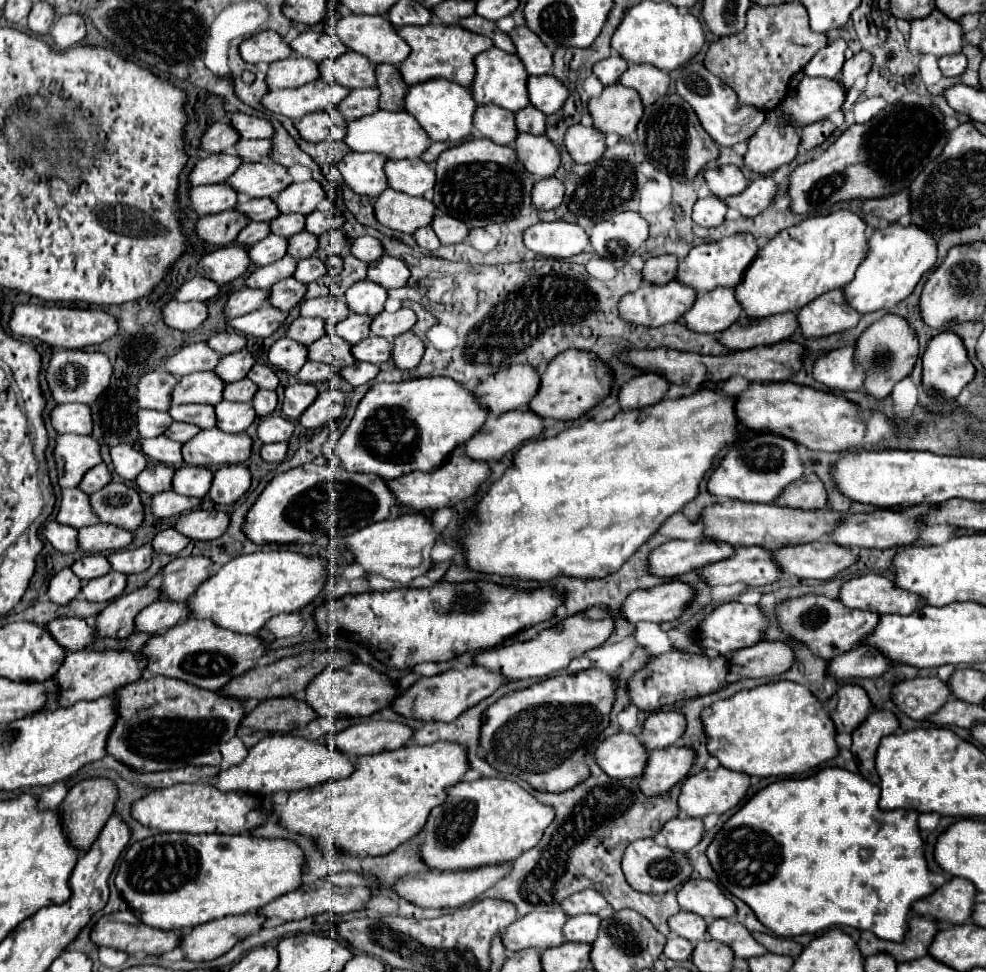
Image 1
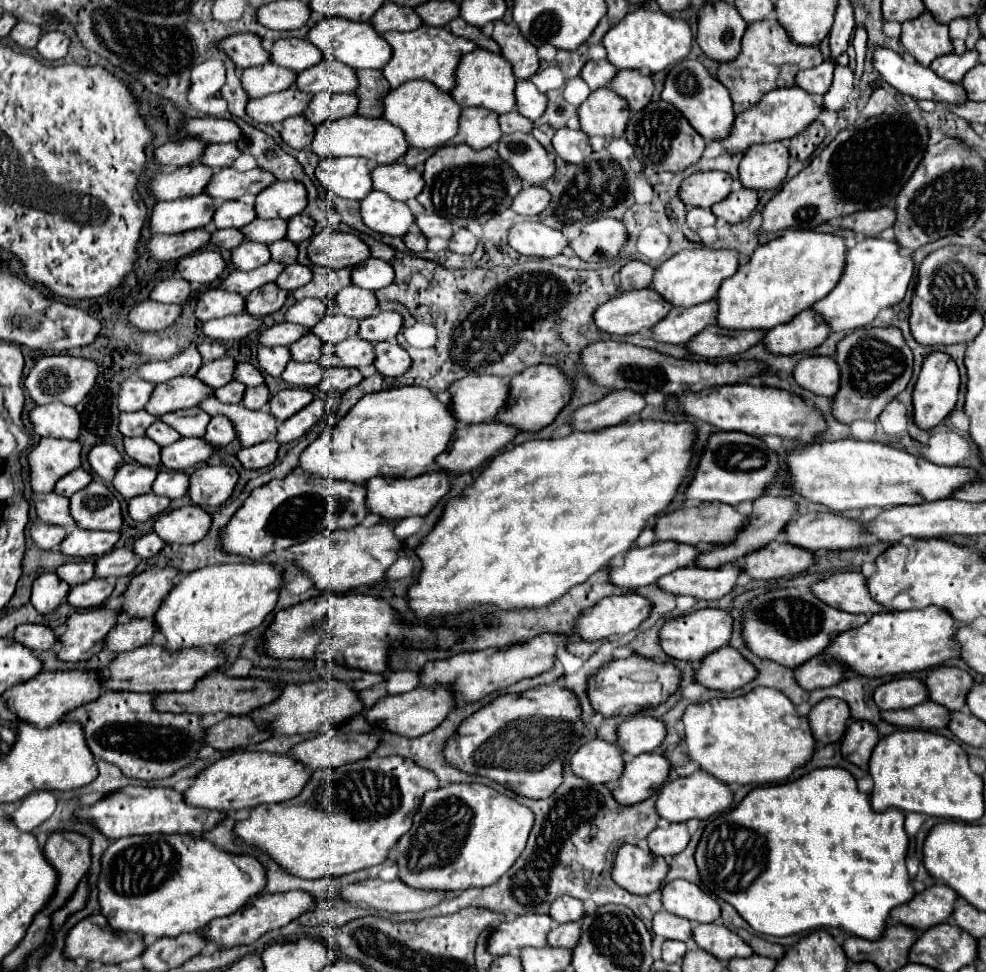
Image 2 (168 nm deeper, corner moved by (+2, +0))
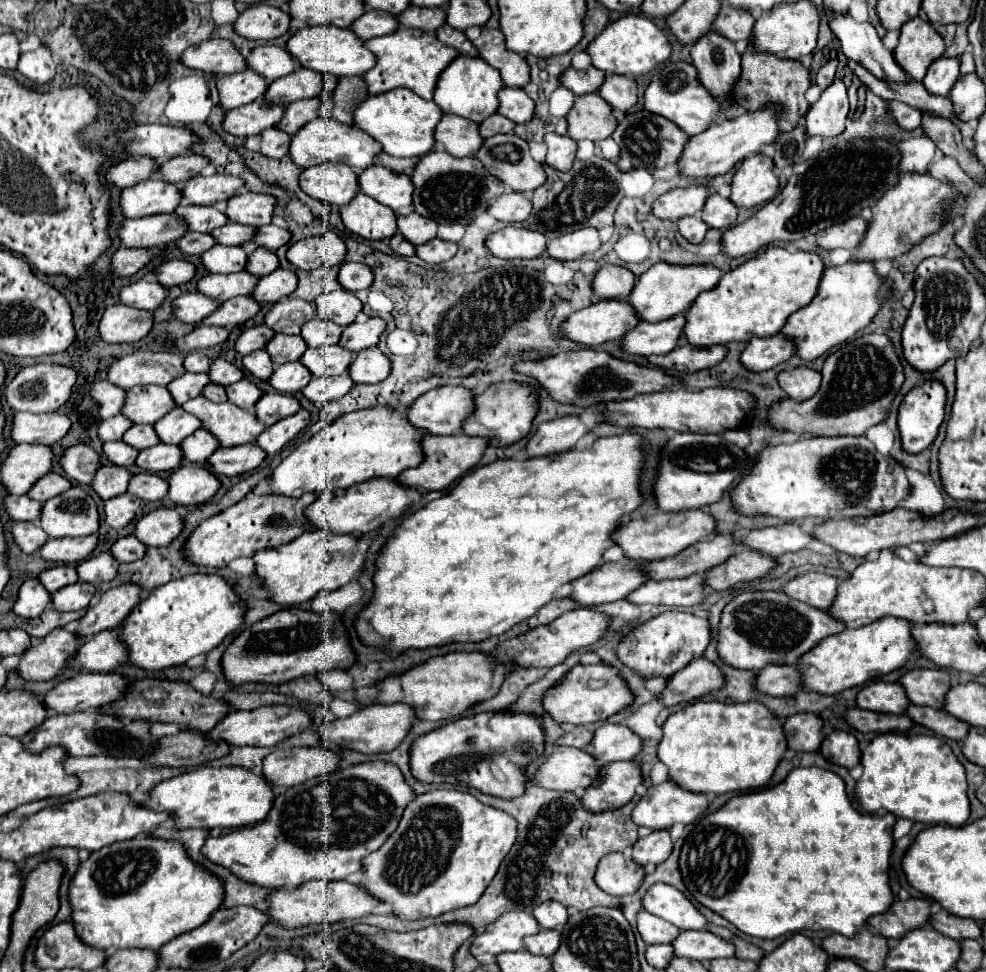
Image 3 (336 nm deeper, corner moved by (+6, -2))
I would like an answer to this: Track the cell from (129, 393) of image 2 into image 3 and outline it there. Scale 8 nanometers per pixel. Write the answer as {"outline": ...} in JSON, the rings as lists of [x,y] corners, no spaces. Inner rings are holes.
{"outline":[[[96,382],[90,388],[90,396],[98,402],[98,412],[102,418],[120,414],[120,408],[124,406],[124,390],[116,388],[112,382]]]}

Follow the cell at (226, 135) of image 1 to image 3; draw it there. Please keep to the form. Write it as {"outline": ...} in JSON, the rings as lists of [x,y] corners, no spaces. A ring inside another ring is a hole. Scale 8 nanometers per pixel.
{"outline":[[[132,156],[116,166],[112,166],[106,174],[108,182],[118,186],[118,188],[128,188],[134,186],[136,182],[148,180],[154,172],[156,172],[156,164],[154,160],[148,160],[146,156]]]}

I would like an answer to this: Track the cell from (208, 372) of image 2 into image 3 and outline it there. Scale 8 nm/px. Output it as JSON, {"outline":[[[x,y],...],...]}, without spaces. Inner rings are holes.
{"outline":[[[186,372],[184,376],[172,380],[168,384],[168,390],[174,396],[176,404],[182,406],[186,400],[190,400],[194,396],[200,396],[206,384],[210,384],[208,374],[192,374],[192,372]]]}

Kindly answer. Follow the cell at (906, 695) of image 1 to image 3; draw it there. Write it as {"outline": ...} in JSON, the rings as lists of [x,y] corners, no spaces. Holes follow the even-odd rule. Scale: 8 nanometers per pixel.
{"outline":[[[882,680],[862,688],[856,696],[856,702],[864,710],[890,712],[890,714],[902,714],[910,706],[906,690],[900,684],[890,684]]]}

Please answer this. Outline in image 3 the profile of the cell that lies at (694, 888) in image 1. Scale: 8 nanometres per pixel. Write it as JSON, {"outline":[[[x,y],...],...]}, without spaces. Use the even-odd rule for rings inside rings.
{"outline":[[[654,884],[644,900],[644,910],[672,922],[680,930],[704,930],[706,918],[700,914],[700,910],[674,886],[670,884]]]}

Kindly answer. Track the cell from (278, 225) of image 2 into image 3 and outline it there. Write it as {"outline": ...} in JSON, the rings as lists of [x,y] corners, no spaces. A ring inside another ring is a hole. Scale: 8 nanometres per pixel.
{"outline":[[[230,222],[222,228],[212,230],[212,236],[218,240],[218,244],[226,244],[226,246],[244,246],[248,240],[252,240],[252,232],[256,232],[256,228],[252,226],[240,226],[236,222]]]}

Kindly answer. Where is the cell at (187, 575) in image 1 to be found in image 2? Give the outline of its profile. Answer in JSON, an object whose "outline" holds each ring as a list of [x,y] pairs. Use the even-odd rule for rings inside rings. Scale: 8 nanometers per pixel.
{"outline":[[[148,568],[142,574],[136,574],[128,588],[122,594],[122,614],[130,618],[152,618],[156,610],[160,608],[160,602],[164,600],[164,594],[172,590],[172,578],[176,576],[176,570],[164,570],[164,568]]]}

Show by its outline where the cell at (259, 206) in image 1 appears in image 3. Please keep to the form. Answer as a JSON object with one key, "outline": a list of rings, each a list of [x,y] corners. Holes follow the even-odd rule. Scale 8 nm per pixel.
{"outline":[[[178,206],[178,216],[184,216],[190,232],[212,232],[228,224],[228,216],[212,206]]]}

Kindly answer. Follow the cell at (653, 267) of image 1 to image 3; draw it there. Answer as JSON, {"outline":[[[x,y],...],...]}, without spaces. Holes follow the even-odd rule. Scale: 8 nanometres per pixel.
{"outline":[[[606,264],[596,274],[592,286],[594,286],[594,294],[598,300],[604,300],[604,298],[622,300],[622,298],[630,296],[634,282],[636,282],[636,276],[630,270],[626,270],[622,266]]]}

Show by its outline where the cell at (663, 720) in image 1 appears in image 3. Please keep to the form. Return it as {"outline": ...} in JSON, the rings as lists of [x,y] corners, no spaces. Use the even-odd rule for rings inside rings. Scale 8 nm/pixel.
{"outline":[[[604,724],[596,730],[588,752],[600,764],[634,760],[636,754],[642,752],[642,738],[624,724]]]}

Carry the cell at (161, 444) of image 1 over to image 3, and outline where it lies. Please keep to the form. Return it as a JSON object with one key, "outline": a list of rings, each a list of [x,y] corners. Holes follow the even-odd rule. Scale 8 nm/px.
{"outline":[[[118,440],[118,442],[106,442],[104,452],[112,464],[132,468],[136,464],[136,456],[140,450],[132,448],[130,444],[124,444],[124,440]]]}

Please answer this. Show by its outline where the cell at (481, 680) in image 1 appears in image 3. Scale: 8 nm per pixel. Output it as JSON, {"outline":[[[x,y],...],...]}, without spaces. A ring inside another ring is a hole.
{"outline":[[[370,704],[366,708],[358,708],[350,718],[344,720],[334,720],[326,726],[320,728],[320,734],[328,738],[330,742],[338,744],[340,748],[350,748],[358,750],[362,754],[380,754],[380,752],[392,752],[404,736],[412,730],[412,724],[416,720],[416,714],[408,704]]]}

